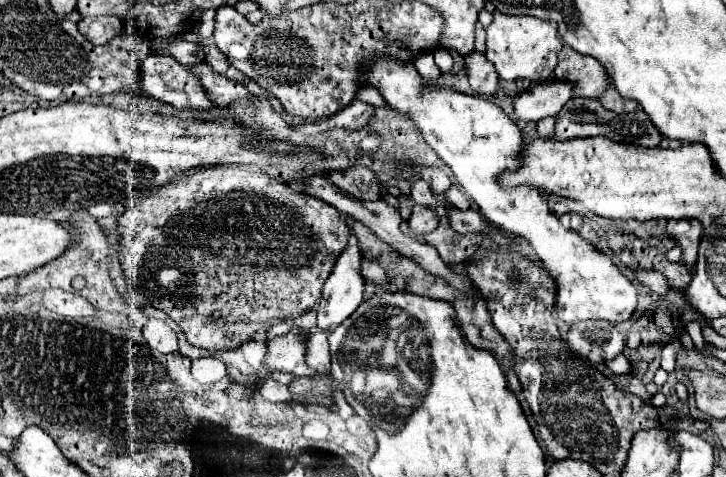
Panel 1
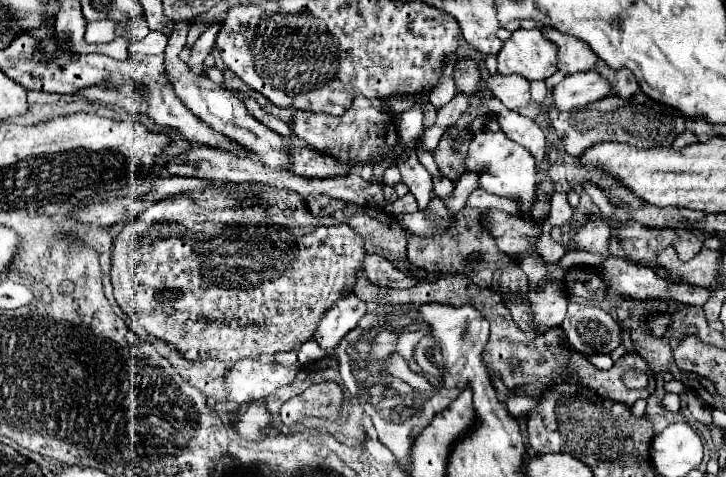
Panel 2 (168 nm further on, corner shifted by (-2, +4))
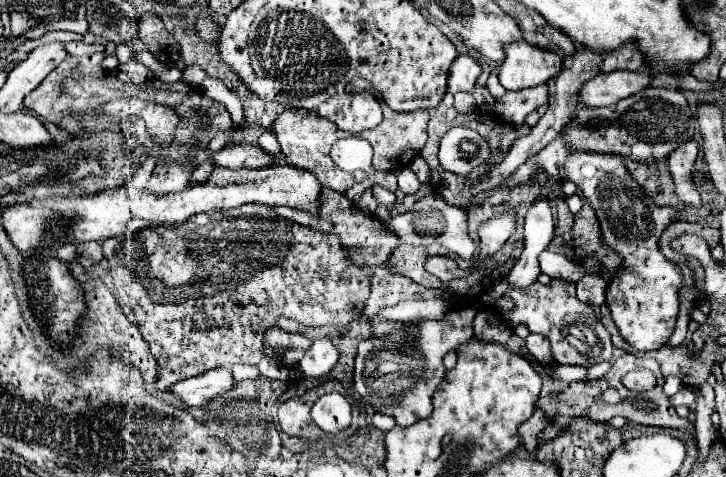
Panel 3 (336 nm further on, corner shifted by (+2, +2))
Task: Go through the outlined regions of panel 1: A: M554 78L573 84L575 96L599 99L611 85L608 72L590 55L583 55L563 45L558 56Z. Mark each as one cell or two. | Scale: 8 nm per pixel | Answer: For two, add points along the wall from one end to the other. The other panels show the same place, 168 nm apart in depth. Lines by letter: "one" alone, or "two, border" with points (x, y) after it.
A: one

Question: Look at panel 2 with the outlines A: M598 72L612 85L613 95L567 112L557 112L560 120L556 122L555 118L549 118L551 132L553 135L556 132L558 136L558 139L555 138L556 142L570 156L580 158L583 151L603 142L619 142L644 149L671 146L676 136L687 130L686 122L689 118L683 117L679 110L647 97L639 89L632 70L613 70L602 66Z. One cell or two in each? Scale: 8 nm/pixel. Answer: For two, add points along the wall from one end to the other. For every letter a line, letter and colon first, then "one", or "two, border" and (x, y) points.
A: two, border (639, 89), (626, 99), (613, 95)

